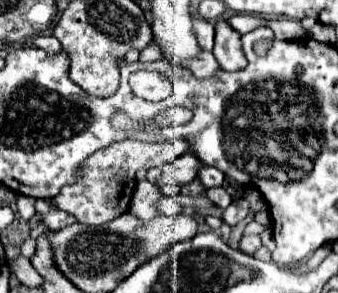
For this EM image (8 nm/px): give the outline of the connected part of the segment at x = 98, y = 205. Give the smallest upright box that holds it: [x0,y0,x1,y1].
[52,140,188,226]

